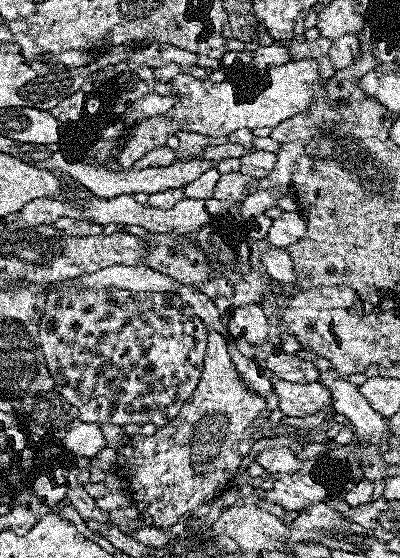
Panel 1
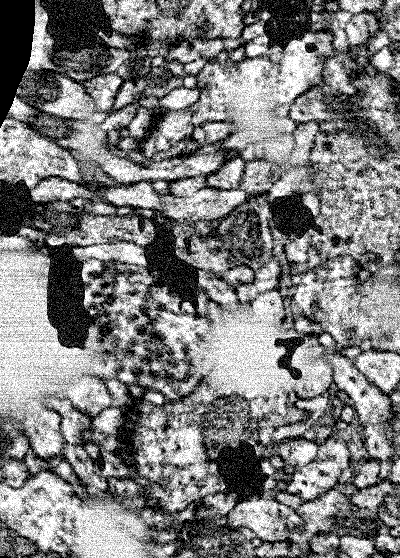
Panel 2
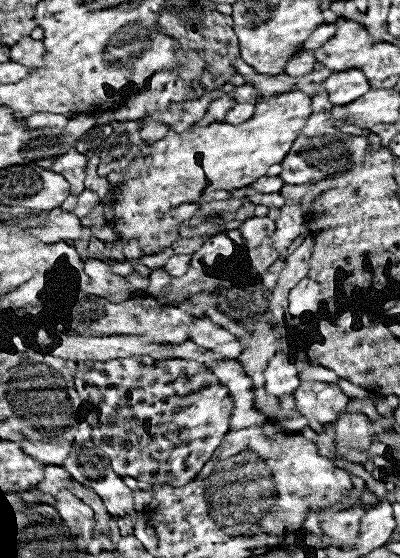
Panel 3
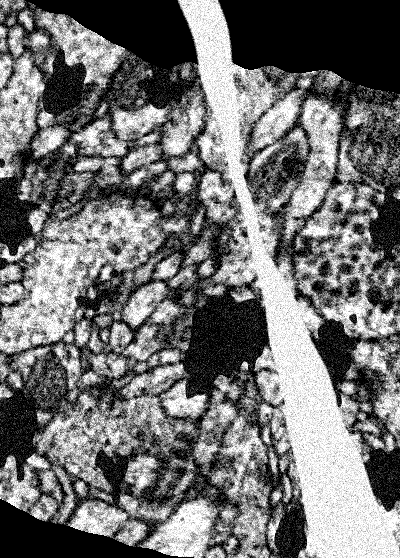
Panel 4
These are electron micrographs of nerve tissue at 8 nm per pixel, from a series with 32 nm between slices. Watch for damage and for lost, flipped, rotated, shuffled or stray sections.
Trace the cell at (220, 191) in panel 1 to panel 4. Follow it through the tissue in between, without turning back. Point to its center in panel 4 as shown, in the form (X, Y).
(120, 335)

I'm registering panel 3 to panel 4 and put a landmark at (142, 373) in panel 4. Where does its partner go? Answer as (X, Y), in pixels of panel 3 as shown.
(287, 257)

